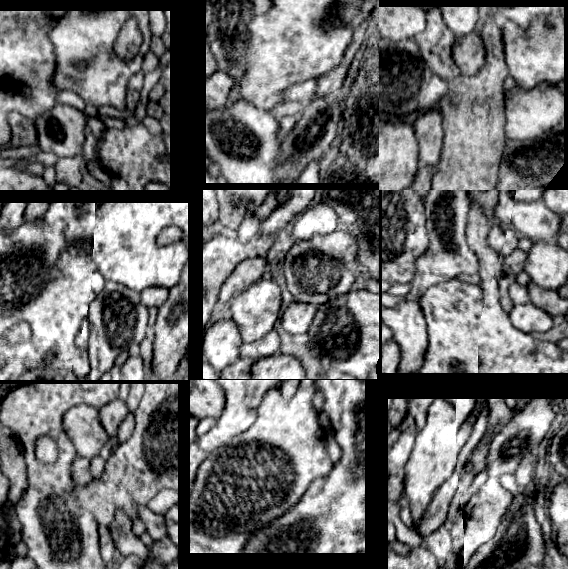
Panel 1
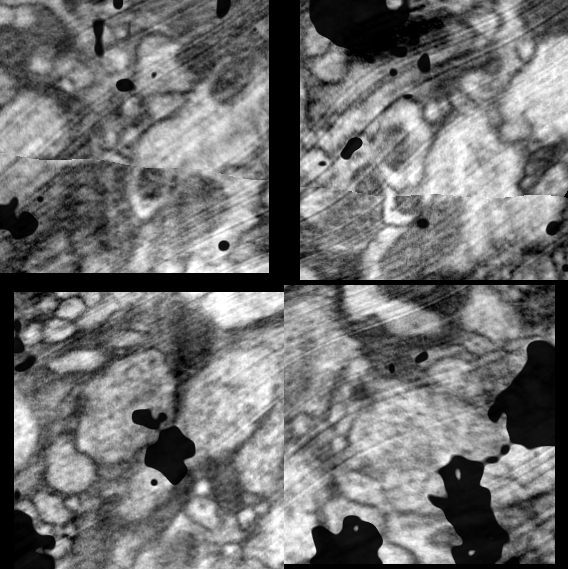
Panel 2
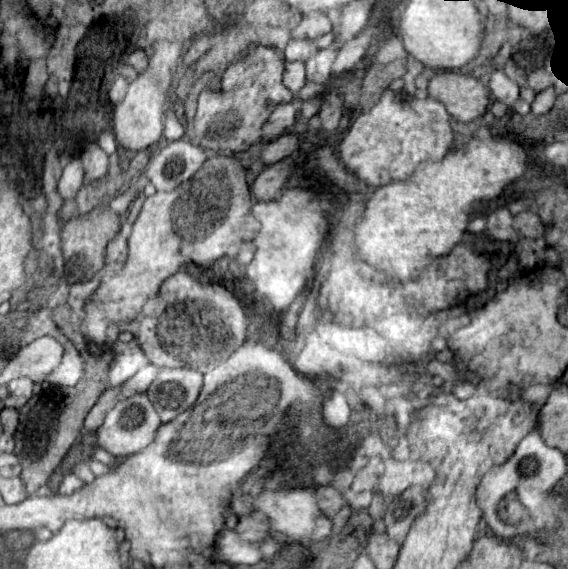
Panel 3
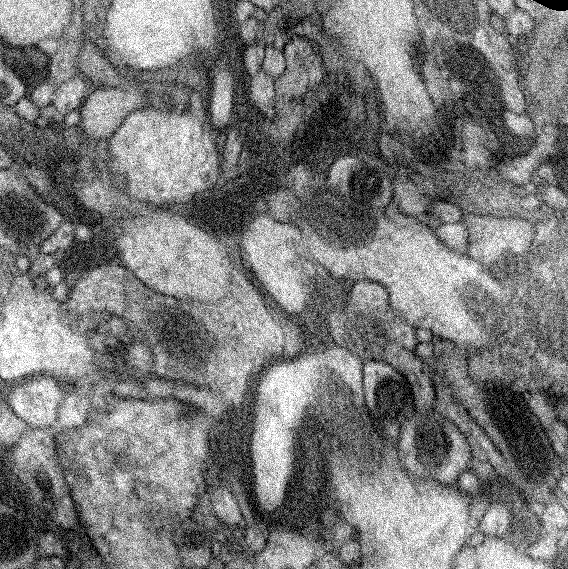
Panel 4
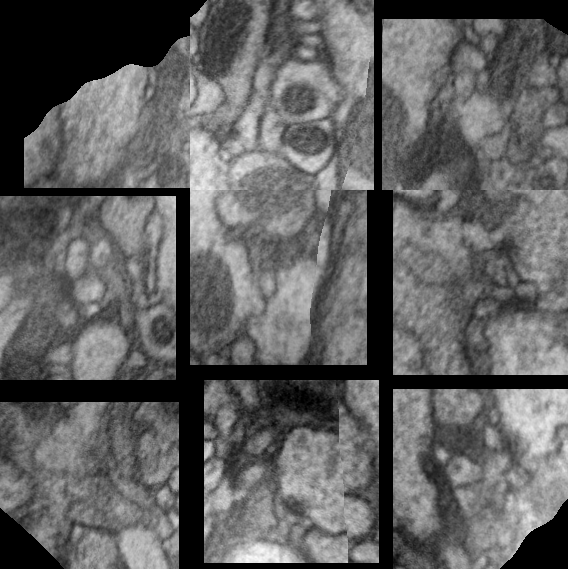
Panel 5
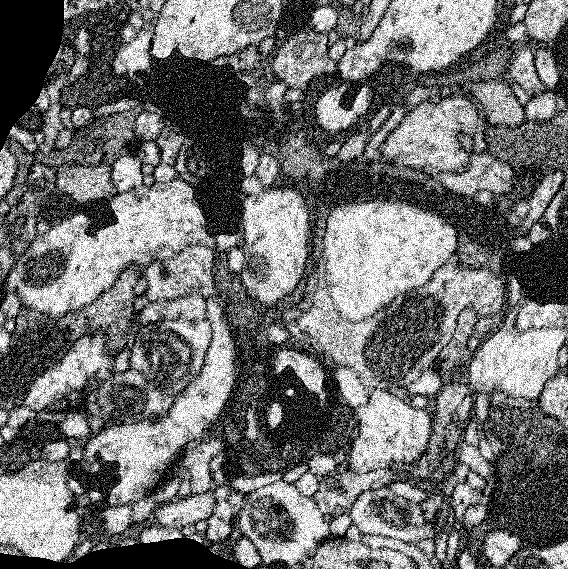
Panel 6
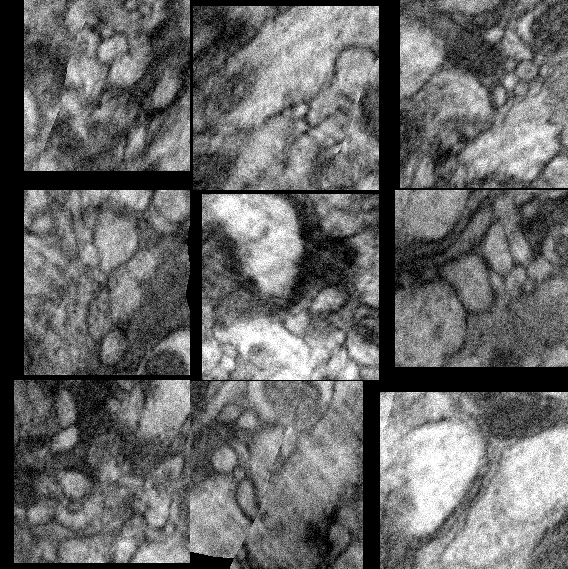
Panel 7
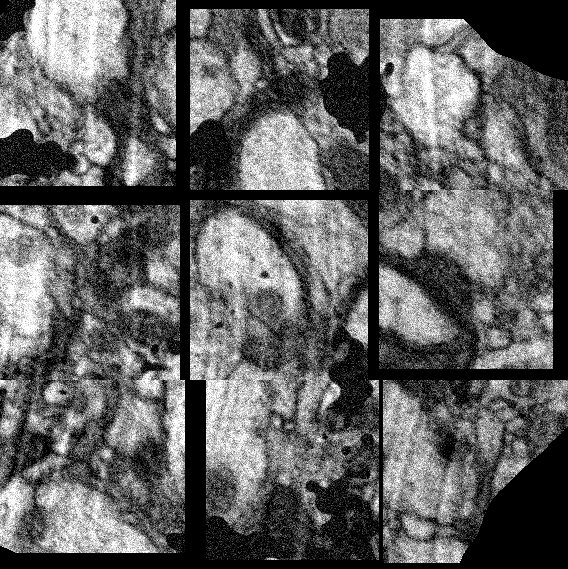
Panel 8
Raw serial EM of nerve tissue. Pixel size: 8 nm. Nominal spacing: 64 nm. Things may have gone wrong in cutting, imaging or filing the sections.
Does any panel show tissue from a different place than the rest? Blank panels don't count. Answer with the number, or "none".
1

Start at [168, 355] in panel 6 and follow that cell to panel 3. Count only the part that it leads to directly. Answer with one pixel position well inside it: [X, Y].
[172, 392]

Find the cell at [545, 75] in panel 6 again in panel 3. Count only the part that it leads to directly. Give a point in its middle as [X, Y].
[538, 80]

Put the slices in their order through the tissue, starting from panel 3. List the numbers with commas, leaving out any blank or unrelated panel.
3, 5, 2, 4, 7, 8, 6

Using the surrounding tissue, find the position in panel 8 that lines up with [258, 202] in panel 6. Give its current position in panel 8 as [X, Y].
[208, 271]

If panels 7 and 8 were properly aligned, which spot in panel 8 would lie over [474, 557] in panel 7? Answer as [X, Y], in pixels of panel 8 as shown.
[342, 264]

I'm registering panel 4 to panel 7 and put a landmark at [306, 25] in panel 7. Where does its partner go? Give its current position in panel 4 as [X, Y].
[426, 264]

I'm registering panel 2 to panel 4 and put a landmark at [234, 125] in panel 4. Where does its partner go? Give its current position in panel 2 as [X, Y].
[113, 343]

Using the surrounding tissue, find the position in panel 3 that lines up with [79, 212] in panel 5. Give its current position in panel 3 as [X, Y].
[46, 215]

